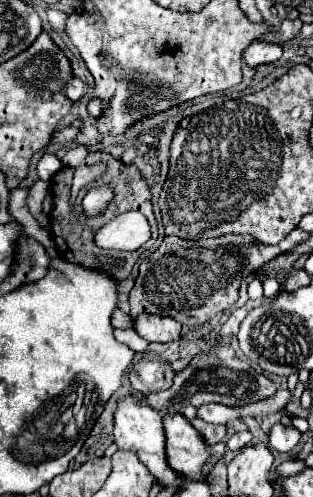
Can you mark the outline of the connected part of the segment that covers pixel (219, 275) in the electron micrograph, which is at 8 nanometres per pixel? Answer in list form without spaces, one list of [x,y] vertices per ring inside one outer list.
[[[165,237],[163,243],[159,245],[157,251],[151,253],[151,257],[147,261],[141,263],[139,267],[139,277],[129,293],[129,303],[131,303],[131,313],[153,313],[153,315],[167,315],[173,317],[175,321],[179,321],[181,325],[203,325],[207,323],[211,317],[215,317],[217,313],[225,311],[227,307],[231,307],[237,301],[237,291],[239,285],[243,281],[243,275],[247,277],[247,273],[257,273],[263,269],[265,263],[273,261],[279,255],[291,253],[297,247],[297,239],[293,237],[285,237],[281,243],[277,245],[265,245],[259,243],[255,237],[217,237],[217,239],[209,239],[209,243],[203,241],[187,241],[181,237]]]

